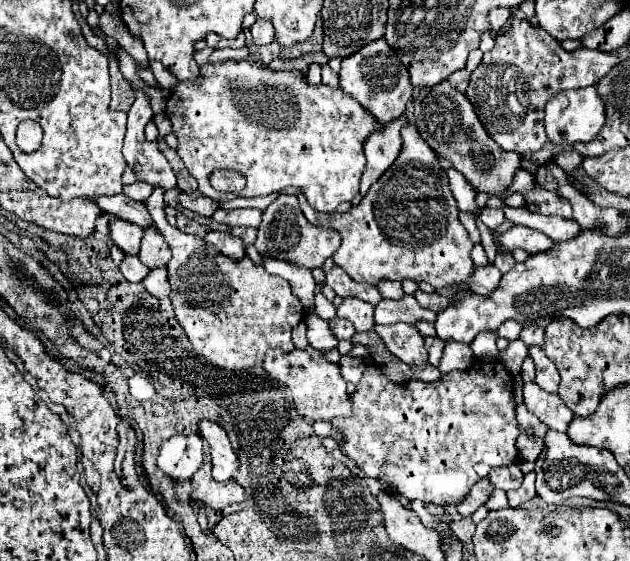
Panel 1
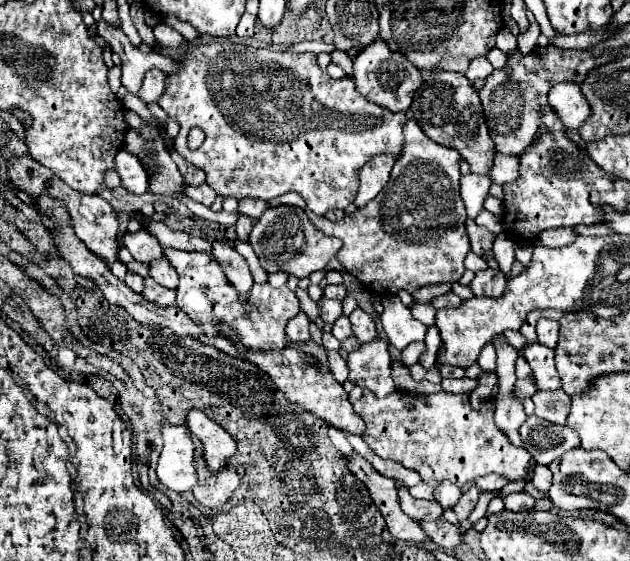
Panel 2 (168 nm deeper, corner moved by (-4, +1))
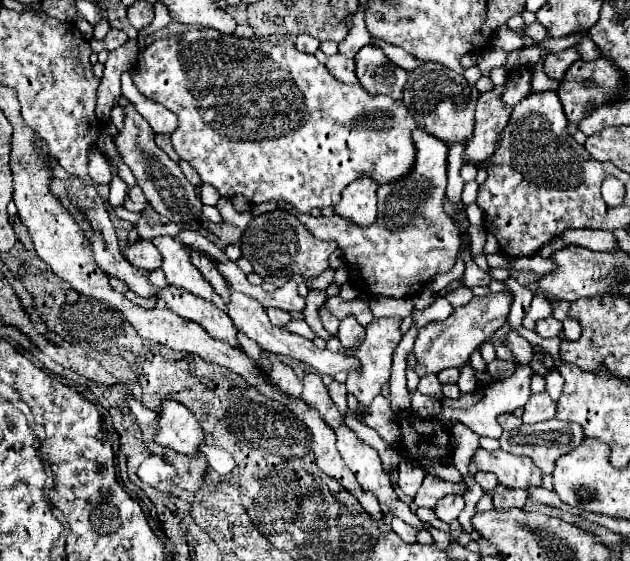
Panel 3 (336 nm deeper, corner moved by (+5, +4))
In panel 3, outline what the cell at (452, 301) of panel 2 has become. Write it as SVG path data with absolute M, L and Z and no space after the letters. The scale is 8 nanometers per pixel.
M459 287L459 289L455 289L455 291L449 291L445 297L449 299L449 303L451 303L453 307L461 307L461 305L467 305L467 303L471 301L473 293L471 293L471 289L467 289L467 287Z

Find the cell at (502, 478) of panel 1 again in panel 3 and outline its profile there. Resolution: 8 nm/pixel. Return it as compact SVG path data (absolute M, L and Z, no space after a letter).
M477 471L477 473L475 473L475 481L481 485L481 489L483 489L485 493L489 493L489 491L493 491L493 489L497 487L495 475L491 475L491 473L487 473L487 471Z

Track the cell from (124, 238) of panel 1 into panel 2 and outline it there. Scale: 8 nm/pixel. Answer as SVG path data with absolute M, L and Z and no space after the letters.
M138 230L138 232L126 232L122 236L122 244L128 248L134 260L138 262L152 262L154 258L162 256L162 248L158 246L158 240L152 238L148 232Z

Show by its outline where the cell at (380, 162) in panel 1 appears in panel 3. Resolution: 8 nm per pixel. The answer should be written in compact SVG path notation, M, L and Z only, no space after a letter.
M357 179L343 189L341 201L333 207L335 215L341 215L355 225L367 227L377 219L377 183L373 179Z

